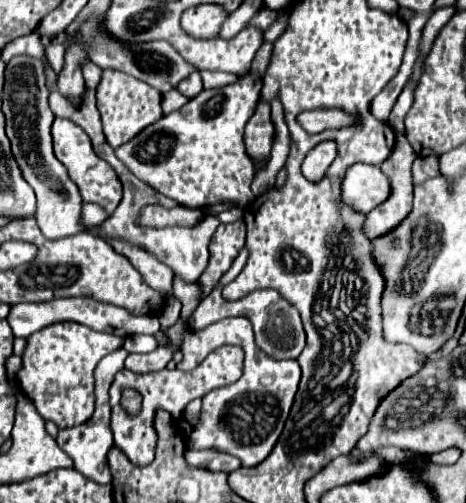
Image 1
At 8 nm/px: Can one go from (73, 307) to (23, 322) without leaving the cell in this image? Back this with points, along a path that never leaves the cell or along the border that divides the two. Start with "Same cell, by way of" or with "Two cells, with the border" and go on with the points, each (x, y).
Same cell, by way of (26, 325)

